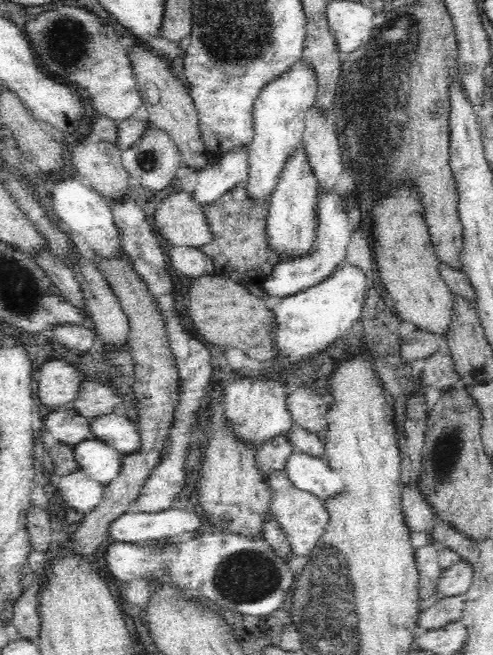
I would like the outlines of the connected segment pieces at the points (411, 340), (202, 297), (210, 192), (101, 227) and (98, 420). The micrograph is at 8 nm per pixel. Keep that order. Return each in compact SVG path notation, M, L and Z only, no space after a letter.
M414 328L408 333L408 338L401 341L400 356L403 362L426 358L442 348L442 342L447 340L446 333L436 333L428 329Z
M202 275L192 279L187 294L188 300L192 300L192 304L186 306L190 327L208 344L242 350L246 356L259 361L274 361L281 355L274 339L278 329L276 313L266 307L261 296L254 296L247 285L230 277Z
M246 143L215 156L204 170L196 170L198 186L192 190L195 200L204 205L214 203L239 182L247 180L248 168L250 149Z
M70 177L58 182L51 182L50 191L52 193L52 205L55 214L61 220L67 230L75 234L80 234L88 246L92 248L96 258L101 260L118 260L118 258L127 258L127 254L122 249L120 243L120 231L114 221L114 210L109 201L96 192L94 189L86 188L78 179Z
M115 413L100 415L92 420L92 438L108 443L124 455L142 450L142 437L138 426L130 418Z

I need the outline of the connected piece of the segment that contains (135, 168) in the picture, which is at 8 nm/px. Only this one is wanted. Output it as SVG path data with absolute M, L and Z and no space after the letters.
M152 126L149 134L132 148L121 151L121 161L129 172L130 180L139 183L142 188L152 190L154 193L168 188L172 180L178 176L178 170L183 166L180 151L172 139L160 129Z

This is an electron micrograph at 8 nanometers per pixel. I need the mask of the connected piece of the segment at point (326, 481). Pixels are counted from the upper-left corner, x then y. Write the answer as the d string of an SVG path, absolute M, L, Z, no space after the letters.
M294 452L288 458L286 471L296 488L308 491L323 501L336 498L346 490L338 473L325 459L303 452Z

